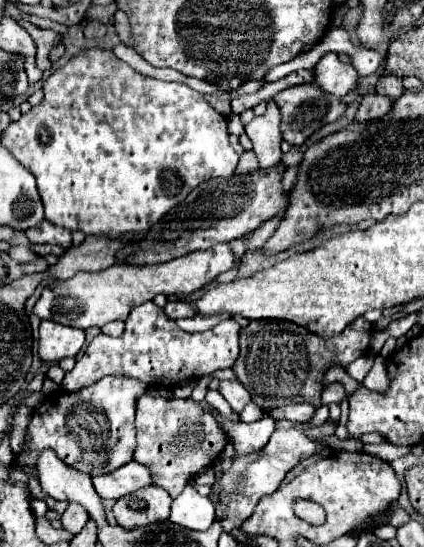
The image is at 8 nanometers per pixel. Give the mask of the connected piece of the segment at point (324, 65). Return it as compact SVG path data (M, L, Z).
M327 53L313 69L313 83L335 97L347 95L357 81L357 71L351 63L339 61L337 53Z

